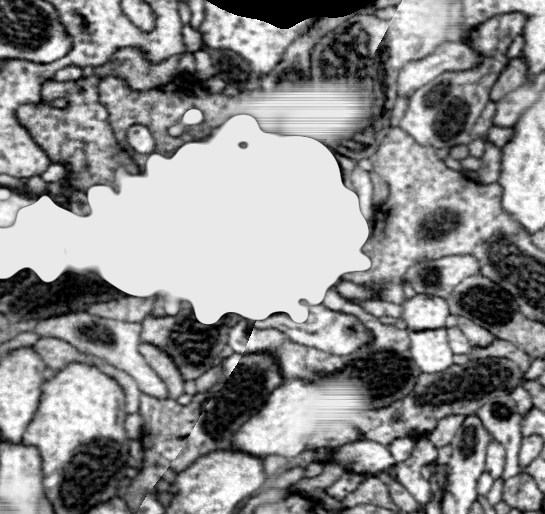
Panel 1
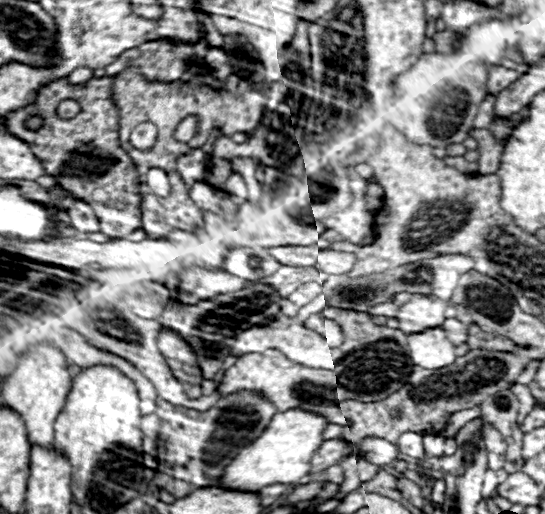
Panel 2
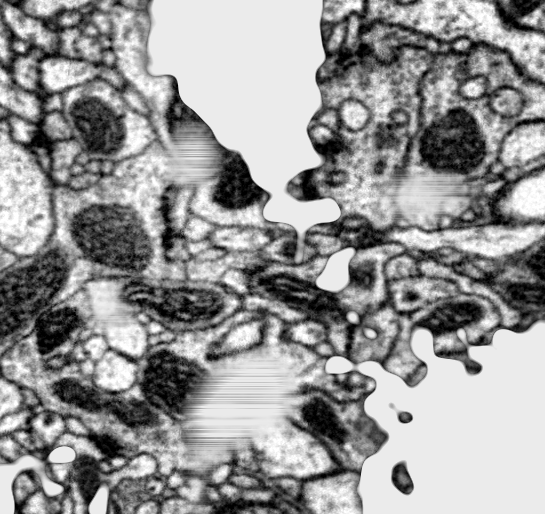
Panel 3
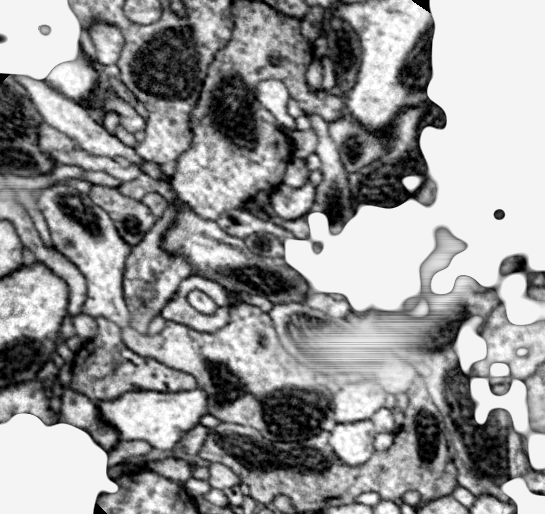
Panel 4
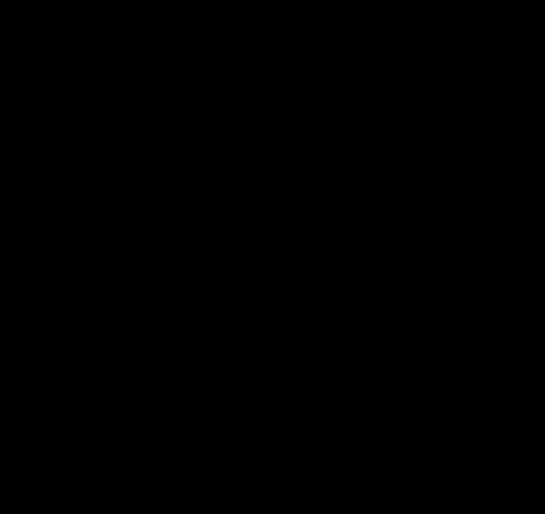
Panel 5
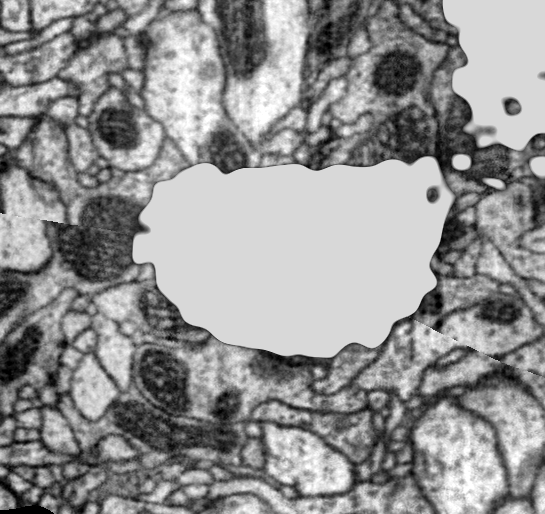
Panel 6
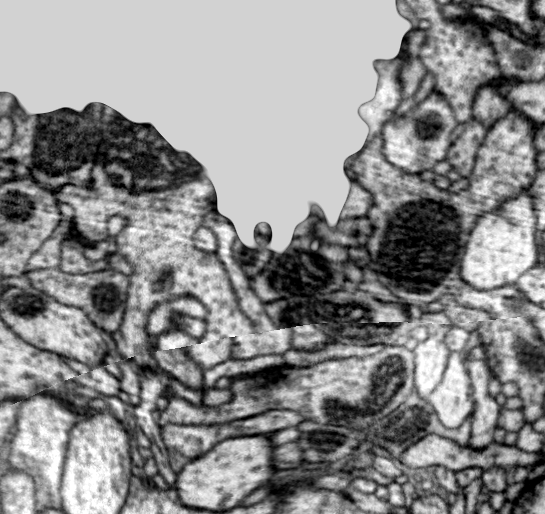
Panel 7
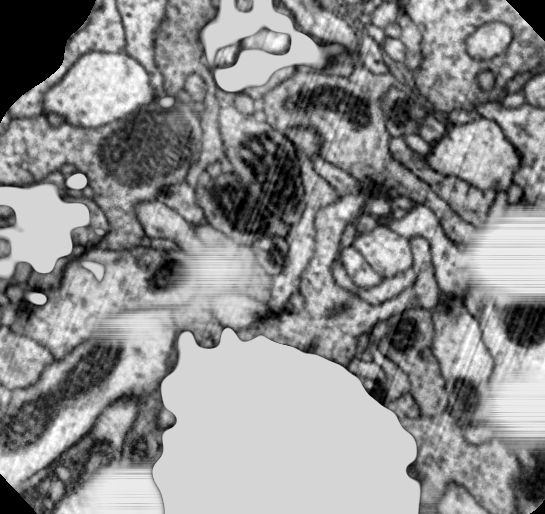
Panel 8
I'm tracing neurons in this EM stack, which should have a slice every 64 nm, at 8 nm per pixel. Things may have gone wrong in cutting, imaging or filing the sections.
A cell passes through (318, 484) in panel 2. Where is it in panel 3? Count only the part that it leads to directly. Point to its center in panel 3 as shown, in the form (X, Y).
(243, 481)

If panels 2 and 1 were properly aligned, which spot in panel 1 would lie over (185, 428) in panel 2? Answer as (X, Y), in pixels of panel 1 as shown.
(171, 424)

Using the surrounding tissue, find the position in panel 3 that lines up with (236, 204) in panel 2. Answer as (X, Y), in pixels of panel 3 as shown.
(300, 181)

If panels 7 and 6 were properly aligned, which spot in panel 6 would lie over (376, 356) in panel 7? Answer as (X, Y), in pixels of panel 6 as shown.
(175, 353)

